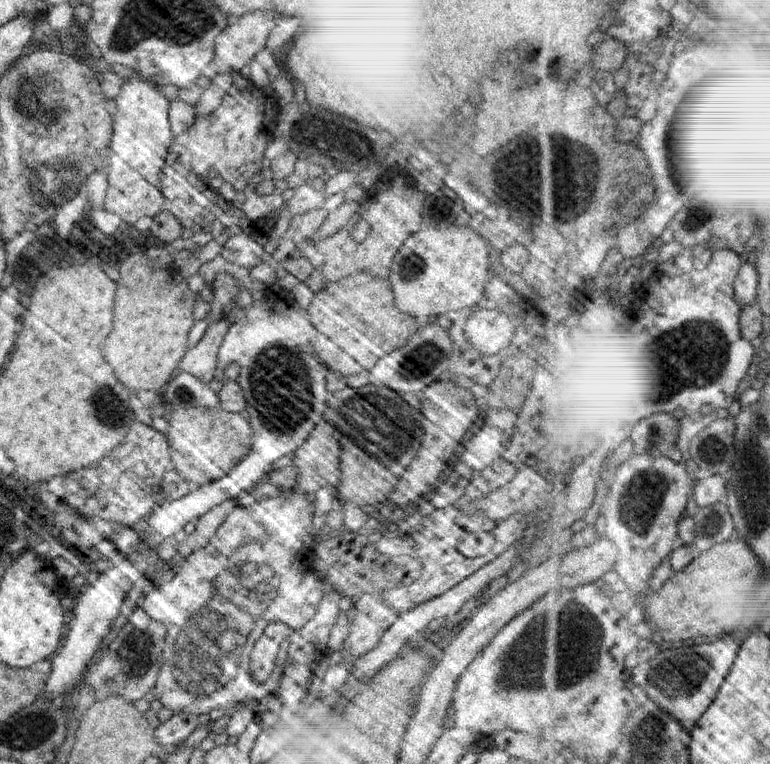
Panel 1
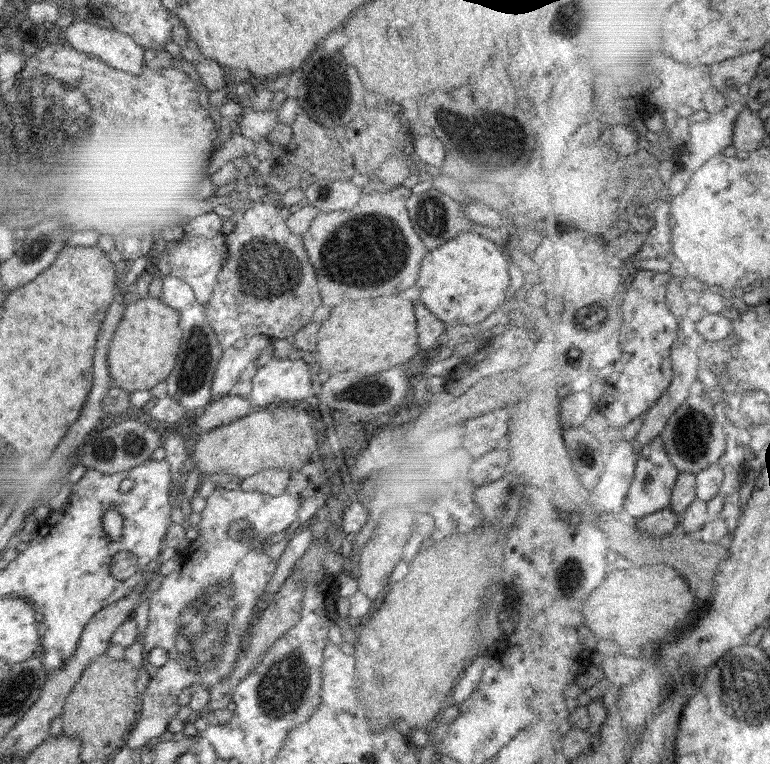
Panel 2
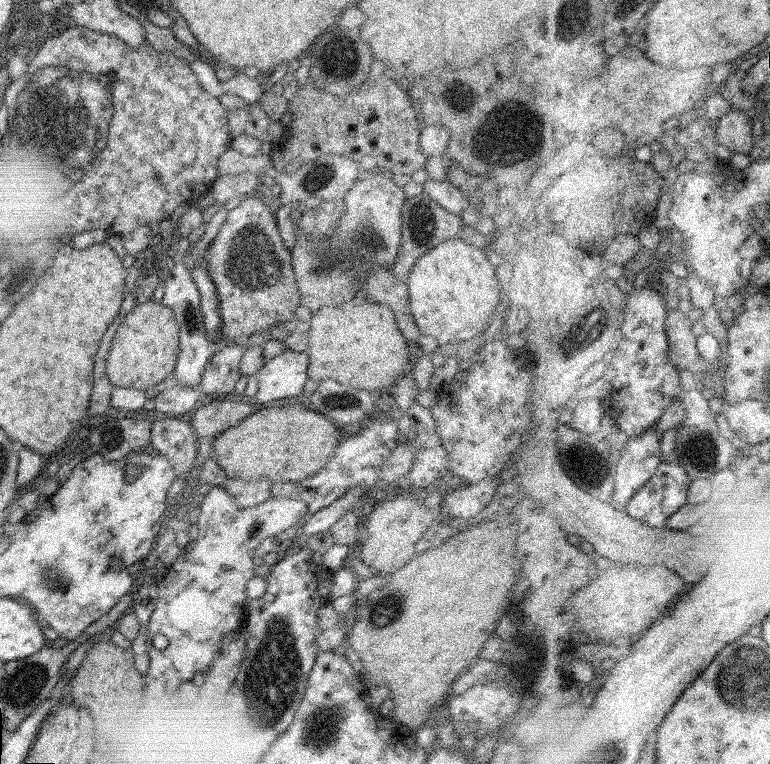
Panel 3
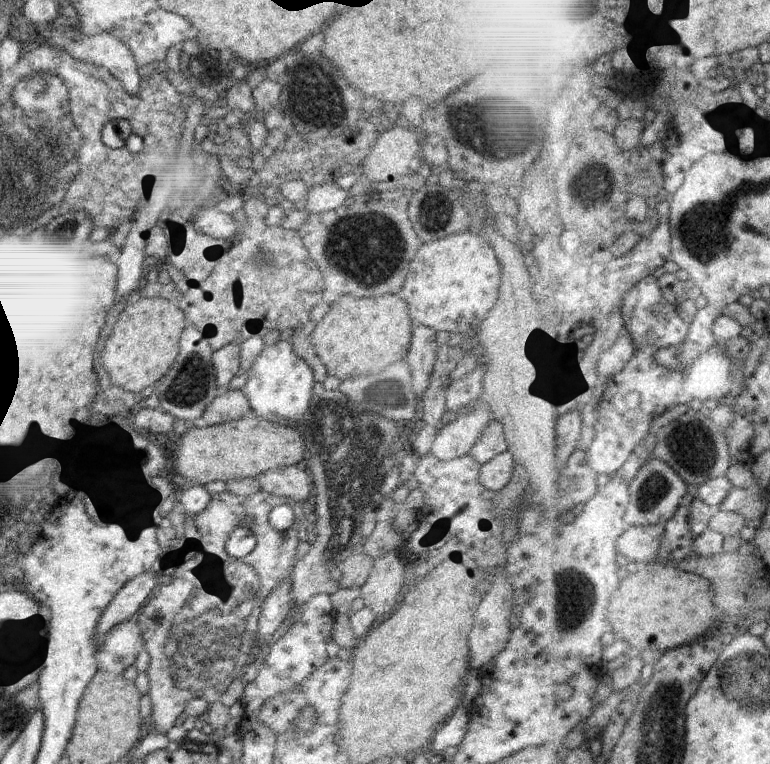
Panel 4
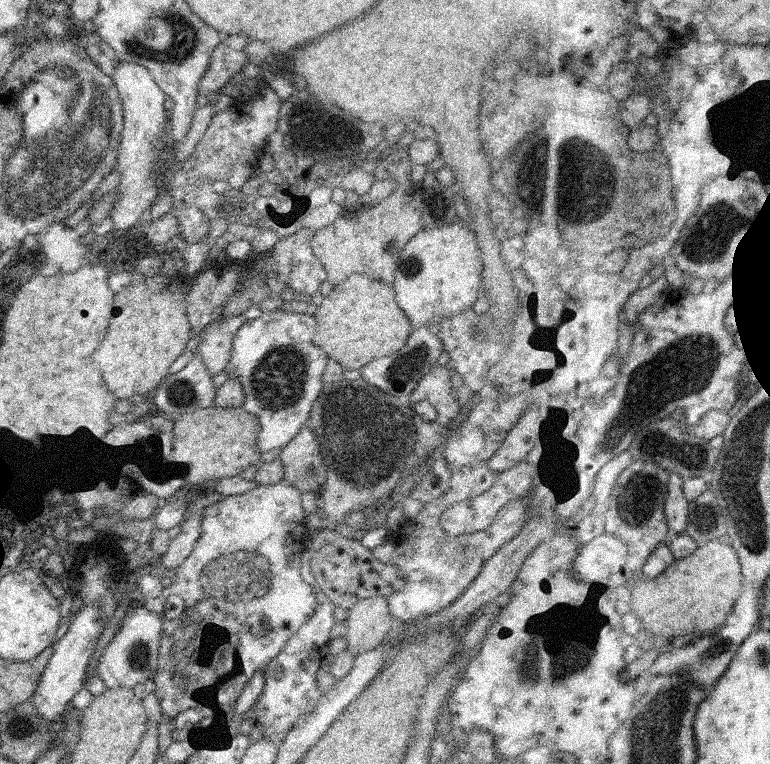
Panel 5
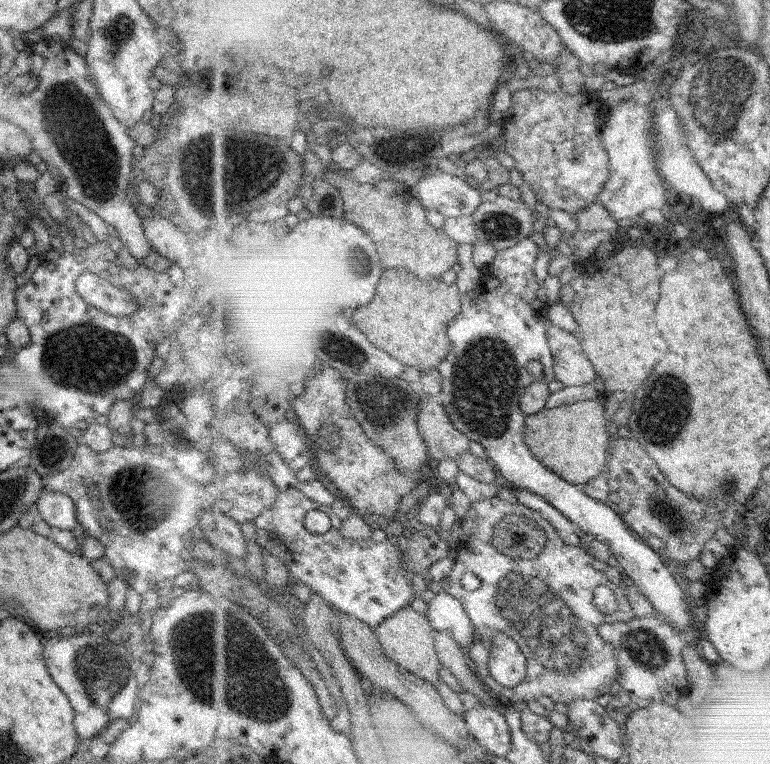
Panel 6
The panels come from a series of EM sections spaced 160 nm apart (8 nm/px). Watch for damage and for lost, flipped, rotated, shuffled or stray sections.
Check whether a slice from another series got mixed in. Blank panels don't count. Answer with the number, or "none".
none

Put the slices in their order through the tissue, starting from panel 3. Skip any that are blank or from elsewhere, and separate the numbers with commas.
3, 2, 4, 5, 1, 6

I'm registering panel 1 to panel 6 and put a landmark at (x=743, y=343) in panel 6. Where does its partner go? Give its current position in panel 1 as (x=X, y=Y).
(x=29, y=345)

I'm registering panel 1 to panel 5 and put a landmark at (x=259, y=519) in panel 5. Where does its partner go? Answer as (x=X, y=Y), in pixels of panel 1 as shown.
(x=265, y=527)

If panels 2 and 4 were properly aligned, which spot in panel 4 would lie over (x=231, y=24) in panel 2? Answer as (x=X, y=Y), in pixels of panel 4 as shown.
(x=219, y=16)

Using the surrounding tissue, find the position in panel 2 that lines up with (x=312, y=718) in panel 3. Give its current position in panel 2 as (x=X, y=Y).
(x=325, y=713)

